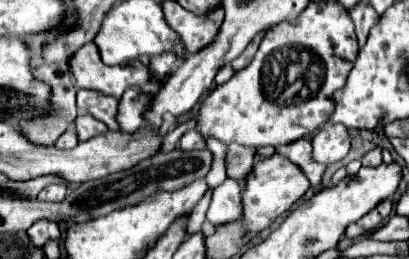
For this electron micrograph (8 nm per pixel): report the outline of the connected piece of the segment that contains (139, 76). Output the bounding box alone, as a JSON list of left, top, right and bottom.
[70,42,162,98]

